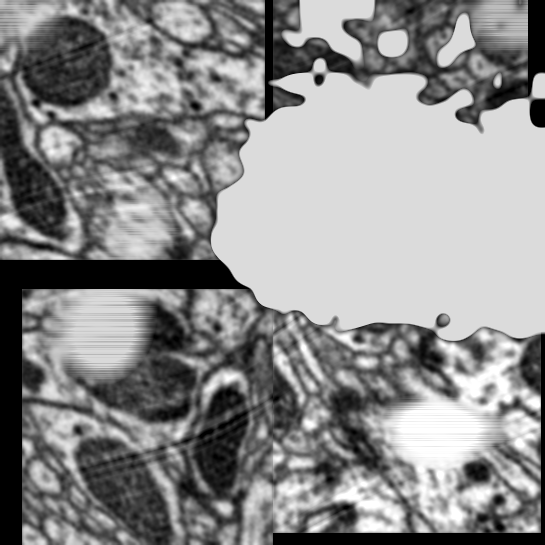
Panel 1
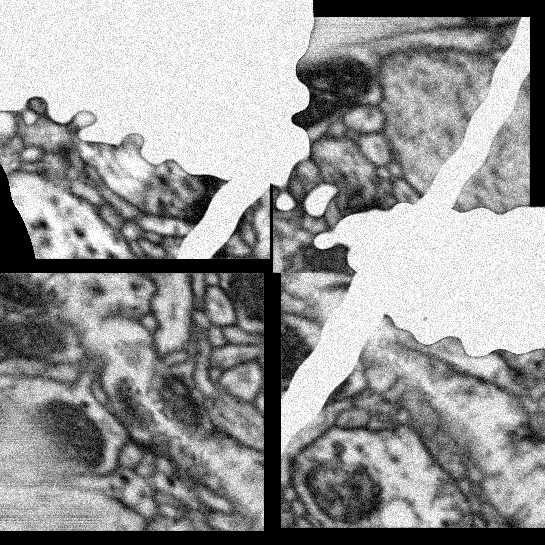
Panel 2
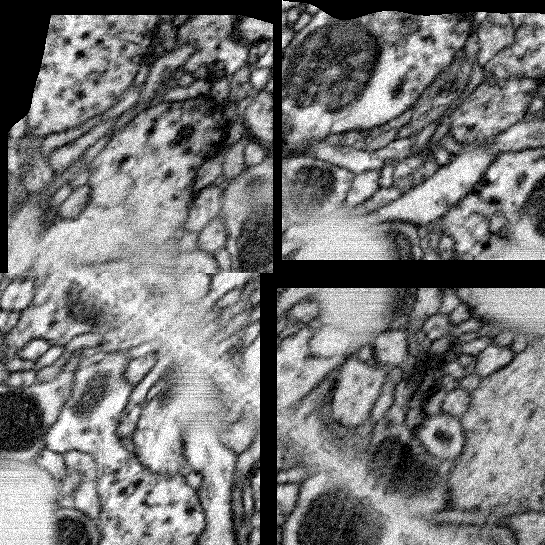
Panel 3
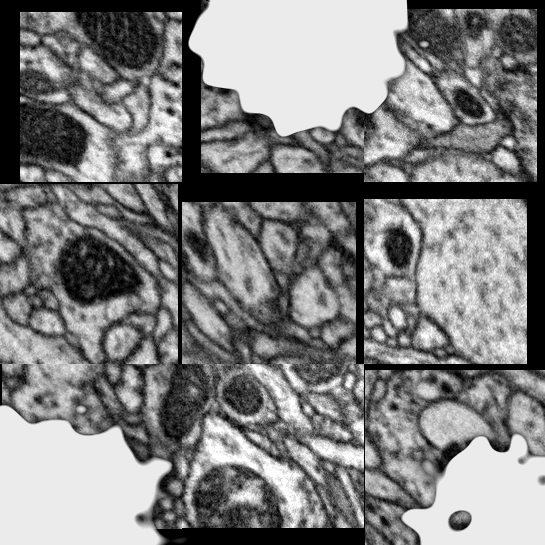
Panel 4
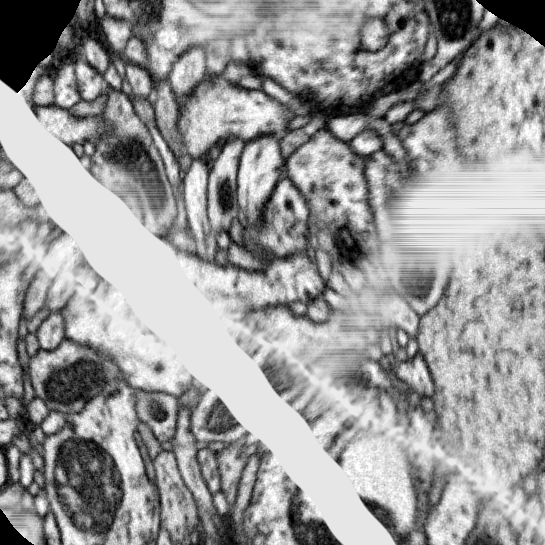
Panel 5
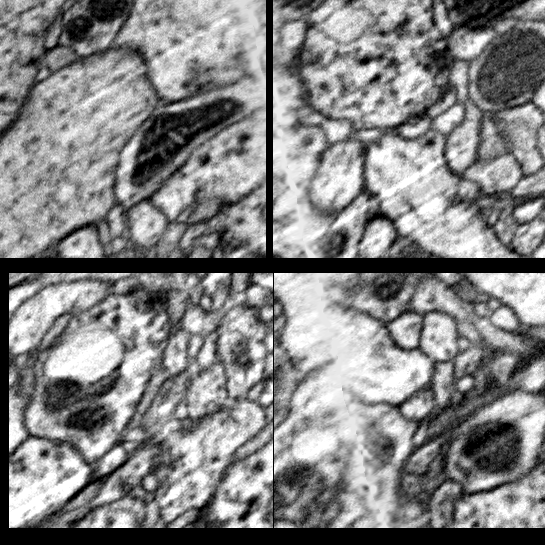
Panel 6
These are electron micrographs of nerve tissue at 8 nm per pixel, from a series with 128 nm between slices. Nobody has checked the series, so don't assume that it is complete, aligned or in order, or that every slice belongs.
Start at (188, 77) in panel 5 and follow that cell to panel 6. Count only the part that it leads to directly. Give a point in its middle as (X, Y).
(460, 149)

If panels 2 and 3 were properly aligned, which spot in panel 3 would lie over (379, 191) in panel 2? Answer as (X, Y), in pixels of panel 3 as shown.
(461, 366)

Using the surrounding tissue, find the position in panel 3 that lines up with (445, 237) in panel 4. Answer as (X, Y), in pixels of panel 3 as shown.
(485, 451)

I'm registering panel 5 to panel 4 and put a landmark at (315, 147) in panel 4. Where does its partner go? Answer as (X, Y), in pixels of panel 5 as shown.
(353, 152)

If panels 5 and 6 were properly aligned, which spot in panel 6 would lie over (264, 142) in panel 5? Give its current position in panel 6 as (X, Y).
(345, 169)

